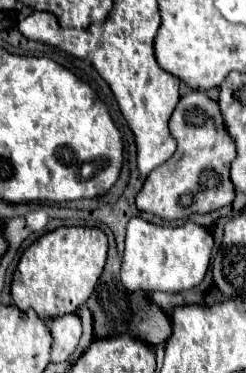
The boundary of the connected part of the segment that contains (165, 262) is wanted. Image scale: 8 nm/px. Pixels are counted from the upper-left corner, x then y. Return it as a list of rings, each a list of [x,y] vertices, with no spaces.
[[[133,217],[127,225],[125,253],[121,263],[121,283],[127,291],[163,291],[163,293],[181,293],[197,287],[209,269],[211,263],[213,237],[205,227],[195,223],[183,223],[177,227],[171,225],[153,225],[141,217]]]

